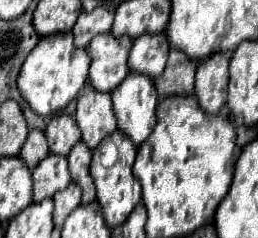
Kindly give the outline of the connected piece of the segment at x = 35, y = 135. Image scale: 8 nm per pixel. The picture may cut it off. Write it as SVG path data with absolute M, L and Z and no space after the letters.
M29 130L29 136L27 136L19 156L33 170L35 164L39 164L39 160L43 160L47 154L49 154L49 148L47 148L47 140L45 140L43 130Z

